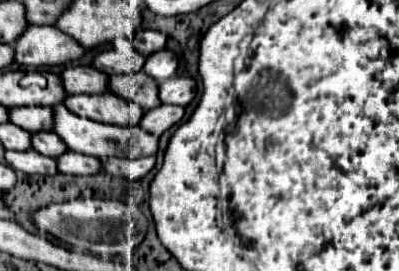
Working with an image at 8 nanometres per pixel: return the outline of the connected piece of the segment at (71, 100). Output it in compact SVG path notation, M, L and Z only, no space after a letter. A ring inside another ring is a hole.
M68 95L64 101L66 109L70 109L78 117L86 117L100 123L110 125L138 125L144 109L136 103L128 103L118 95Z

